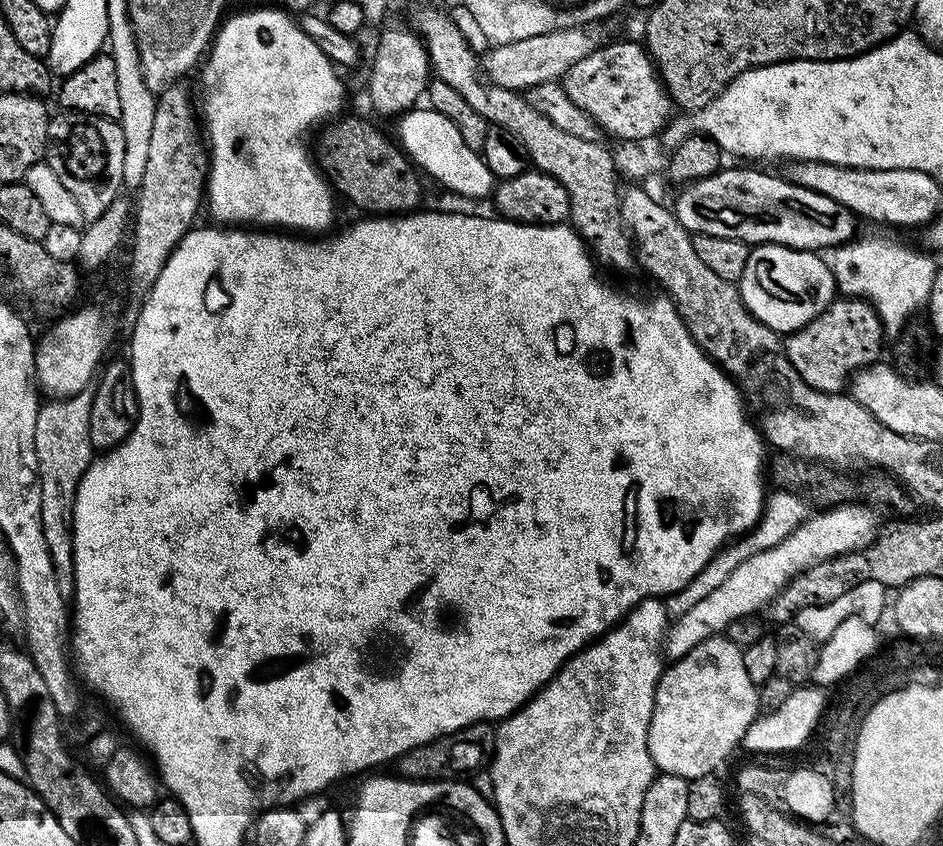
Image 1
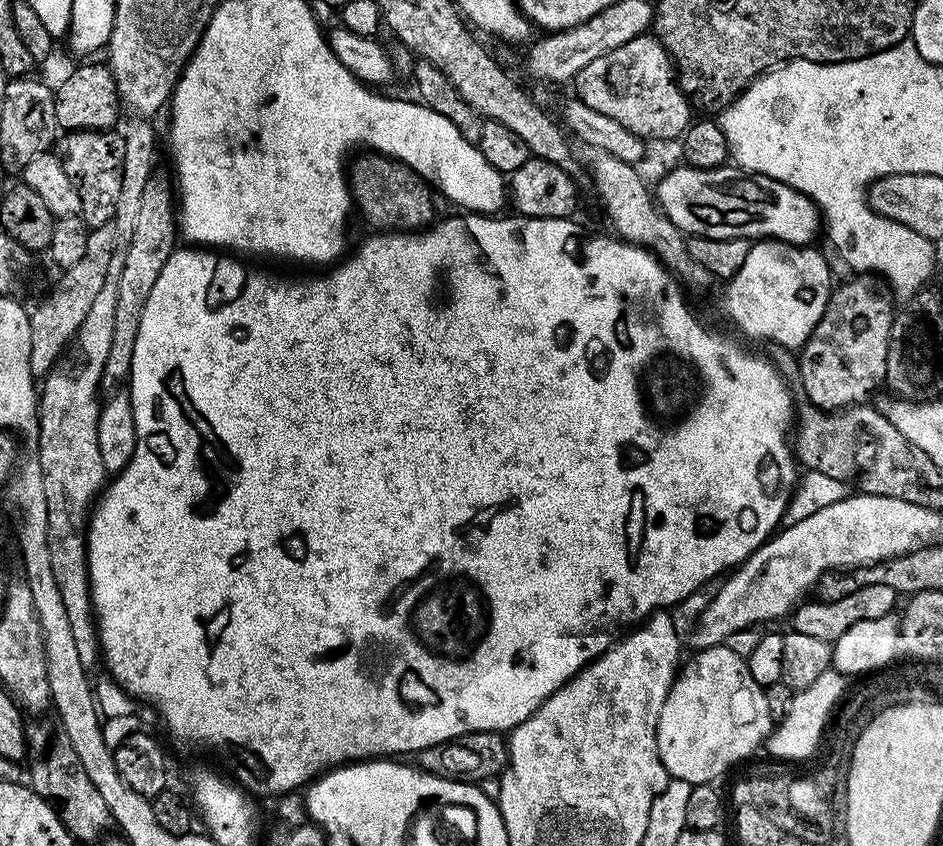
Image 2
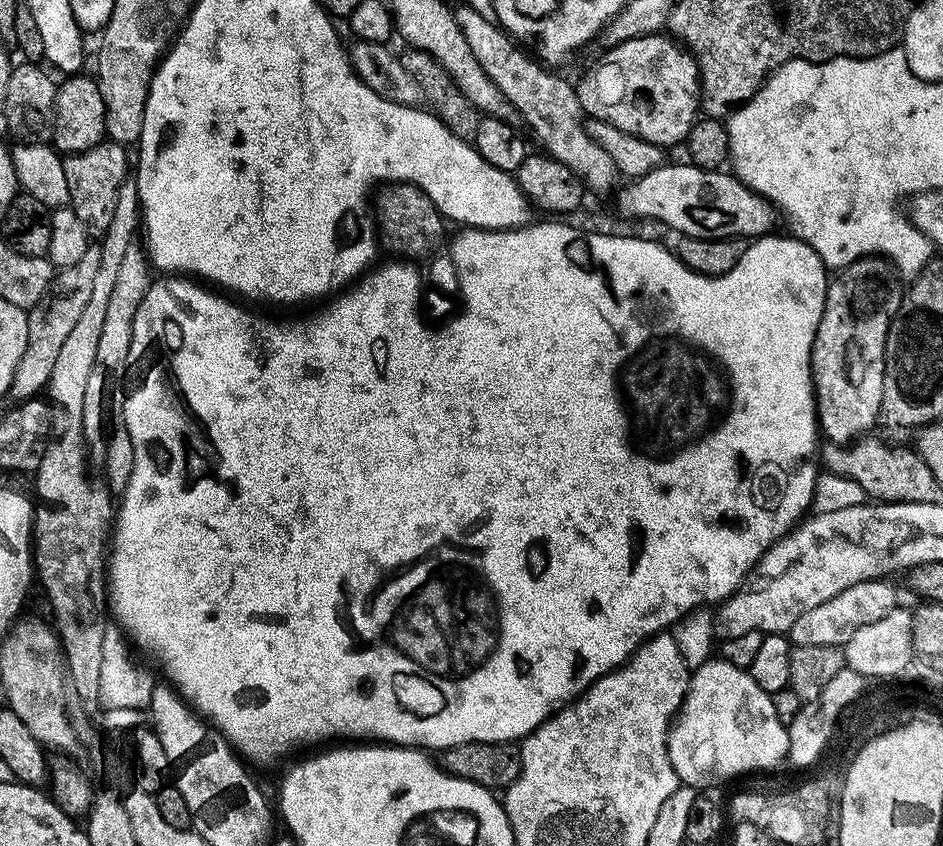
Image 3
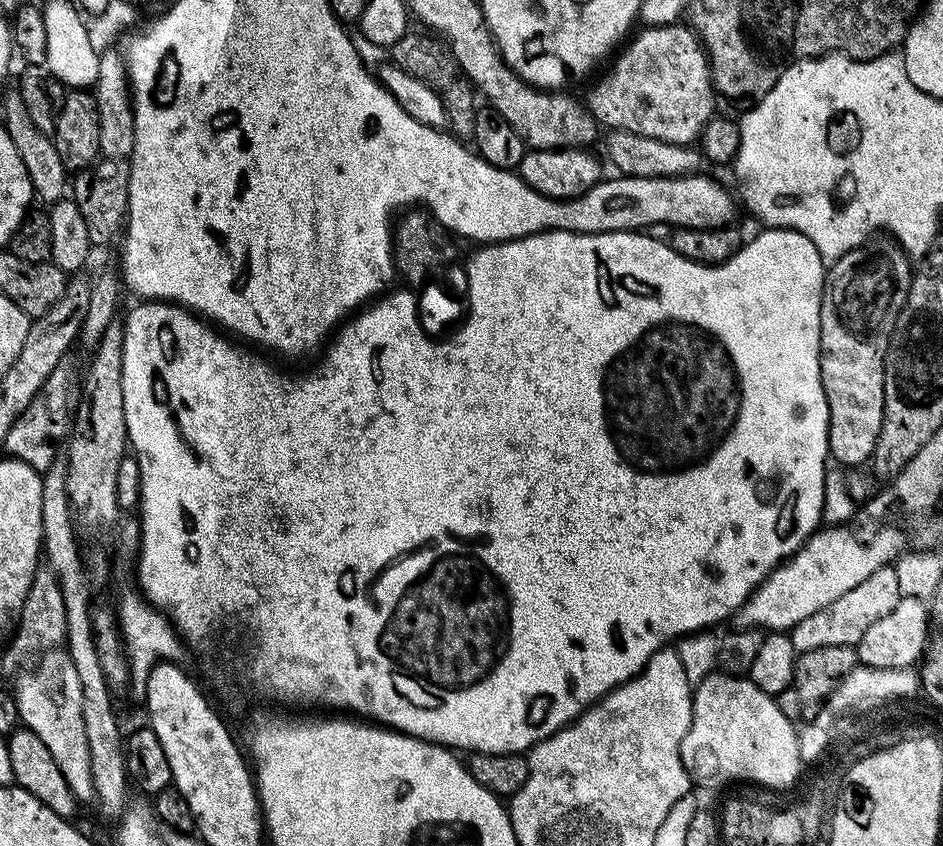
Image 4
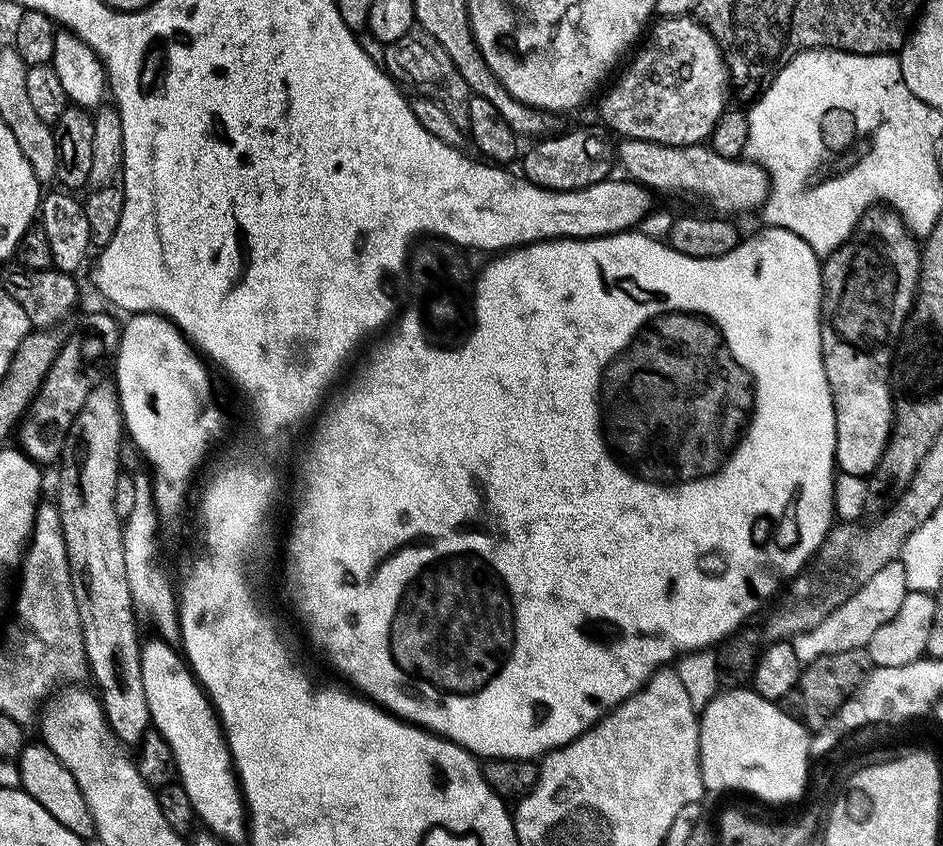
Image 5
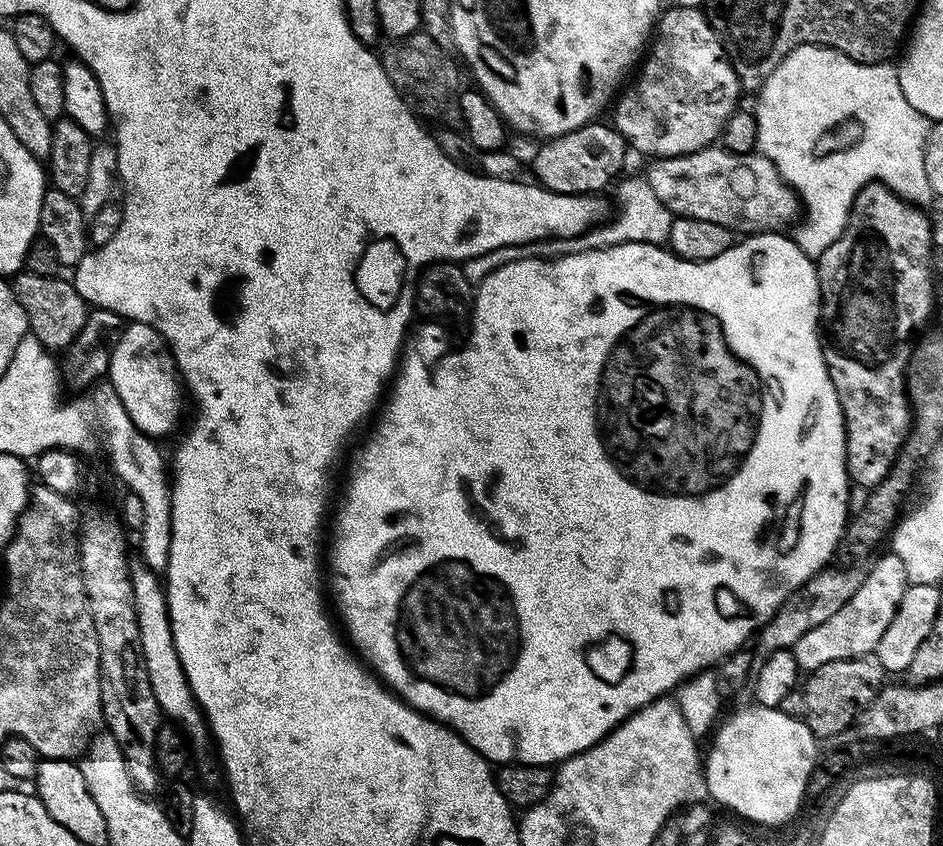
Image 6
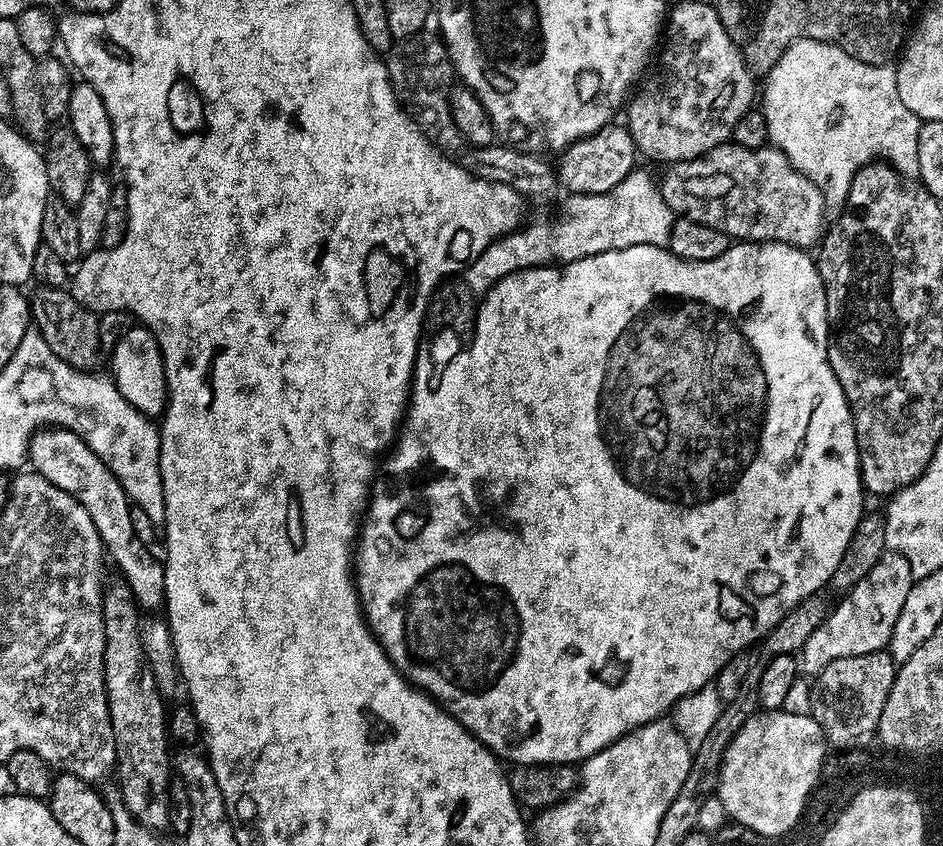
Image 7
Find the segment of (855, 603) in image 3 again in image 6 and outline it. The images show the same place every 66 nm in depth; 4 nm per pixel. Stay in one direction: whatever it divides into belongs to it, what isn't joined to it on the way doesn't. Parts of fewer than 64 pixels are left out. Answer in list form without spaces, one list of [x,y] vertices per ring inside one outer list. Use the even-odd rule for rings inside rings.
[[[887,554],[871,569],[867,569],[862,586],[835,614],[822,626],[814,626],[814,630],[806,630],[802,638],[790,649],[798,662],[801,673],[807,674],[818,670],[818,666],[826,666],[826,662],[836,662],[846,658],[858,658],[875,653],[882,634],[886,634],[886,626],[890,626],[898,606],[902,602],[902,594],[909,586],[906,566],[902,566],[902,558],[895,554]]]

